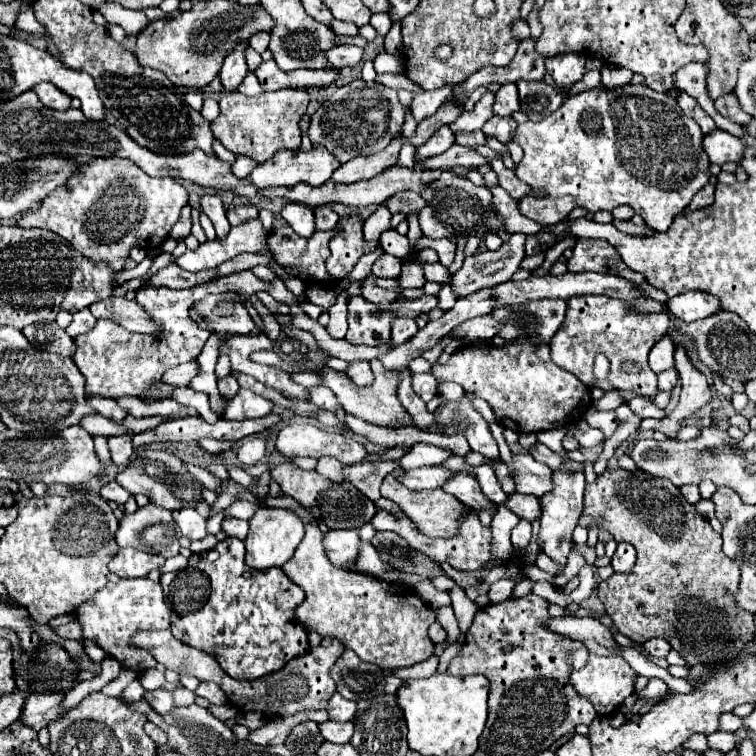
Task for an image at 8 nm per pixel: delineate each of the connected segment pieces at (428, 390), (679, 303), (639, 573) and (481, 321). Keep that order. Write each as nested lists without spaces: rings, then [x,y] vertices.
[[[414,373],[412,375],[412,387],[422,397],[422,401],[430,401],[438,393],[438,381],[430,373]]]
[[[688,291],[684,295],[672,297],[666,305],[674,313],[674,317],[678,317],[684,323],[692,323],[722,311],[720,301],[716,301],[716,297],[702,291]]]
[[[606,469],[596,477],[594,483],[586,485],[584,509],[578,523],[586,529],[598,527],[600,531],[608,531],[616,541],[632,543],[638,551],[636,571],[624,573],[624,581],[612,583],[612,587],[610,581],[602,581],[598,585],[598,599],[604,603],[606,613],[612,617],[622,635],[636,643],[646,643],[652,637],[662,637],[688,661],[688,667],[698,663],[730,661],[752,639],[754,615],[734,605],[734,593],[738,591],[740,583],[740,569],[730,557],[722,553],[720,533],[716,533],[710,523],[696,513],[694,505],[684,499],[676,485],[652,477],[642,469]]]
[[[486,315],[486,317],[478,317],[478,319],[472,319],[472,321],[466,321],[460,327],[456,327],[454,331],[458,333],[460,339],[490,341],[496,335],[496,321],[492,321],[490,315]]]

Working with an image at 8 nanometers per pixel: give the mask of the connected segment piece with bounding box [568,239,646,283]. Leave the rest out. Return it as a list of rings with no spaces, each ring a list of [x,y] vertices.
[[[576,239],[574,255],[568,259],[568,271],[570,273],[584,273],[584,271],[596,271],[596,273],[610,273],[624,277],[632,283],[644,283],[646,277],[642,273],[636,273],[620,261],[620,255],[616,249],[602,241],[602,239]]]

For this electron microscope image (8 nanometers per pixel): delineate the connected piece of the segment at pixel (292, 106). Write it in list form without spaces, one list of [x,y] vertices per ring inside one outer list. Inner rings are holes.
[[[280,89],[246,97],[238,91],[224,93],[220,99],[220,115],[210,123],[214,137],[232,153],[246,155],[256,163],[264,163],[280,149],[300,147],[300,119],[306,113],[310,95],[304,89]]]

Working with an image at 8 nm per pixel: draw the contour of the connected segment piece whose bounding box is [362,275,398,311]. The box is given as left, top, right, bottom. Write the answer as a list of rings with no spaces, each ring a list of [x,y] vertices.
[[[370,275],[364,279],[364,287],[362,287],[362,296],[378,305],[380,311],[391,311],[391,304],[398,297],[398,293],[394,291],[394,299],[389,299],[390,292],[383,288],[376,286],[374,283],[376,277]]]

